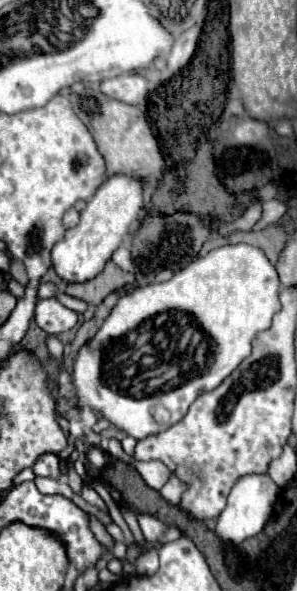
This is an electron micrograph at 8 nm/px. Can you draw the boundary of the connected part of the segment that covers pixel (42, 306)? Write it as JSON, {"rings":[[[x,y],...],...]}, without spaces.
{"rings":[[[55,298],[49,300],[39,300],[35,308],[35,322],[41,330],[47,334],[61,334],[71,330],[79,320],[79,314],[65,308],[61,302]]]}

